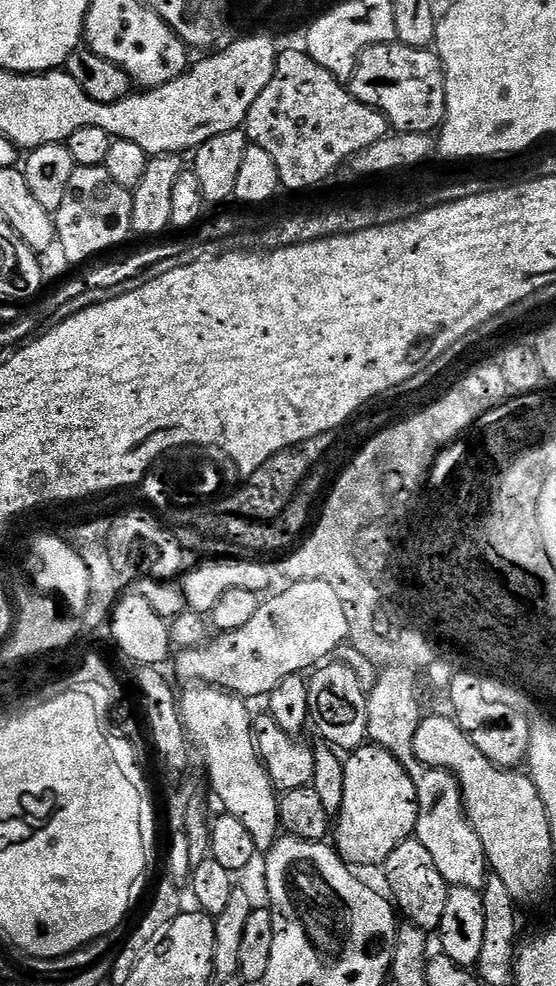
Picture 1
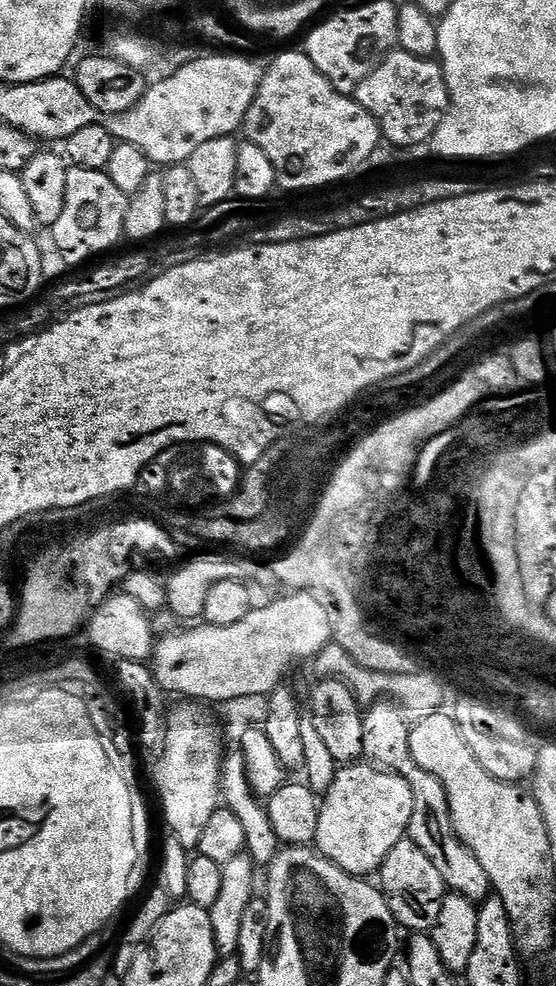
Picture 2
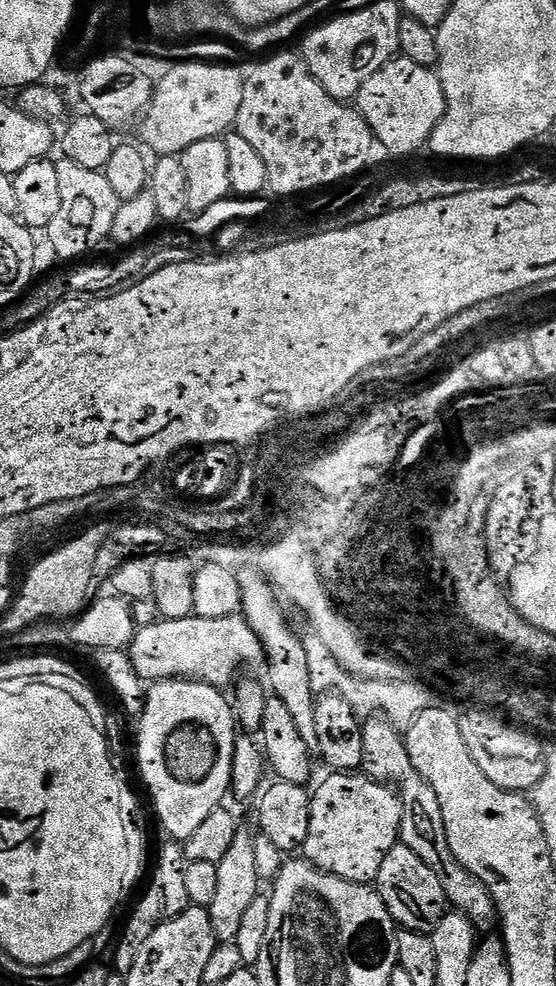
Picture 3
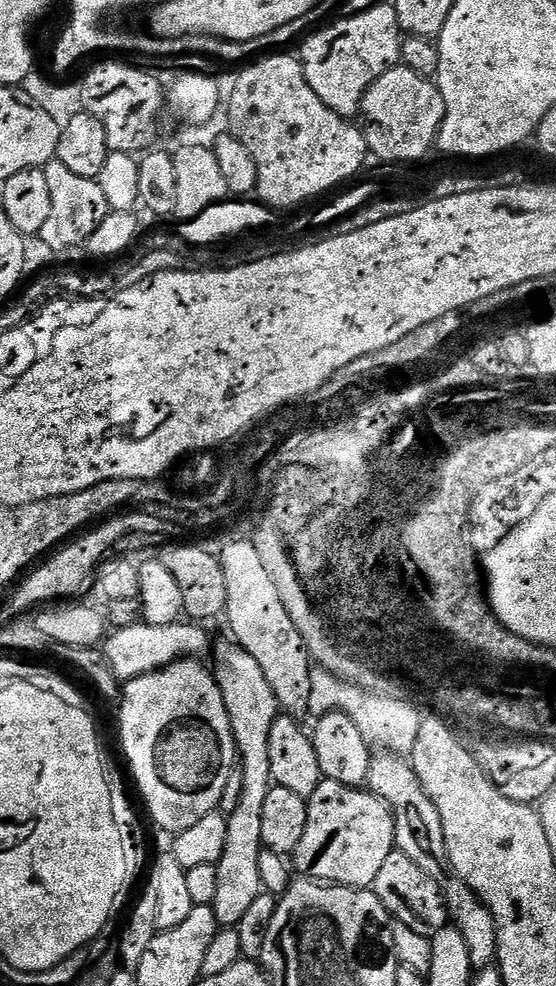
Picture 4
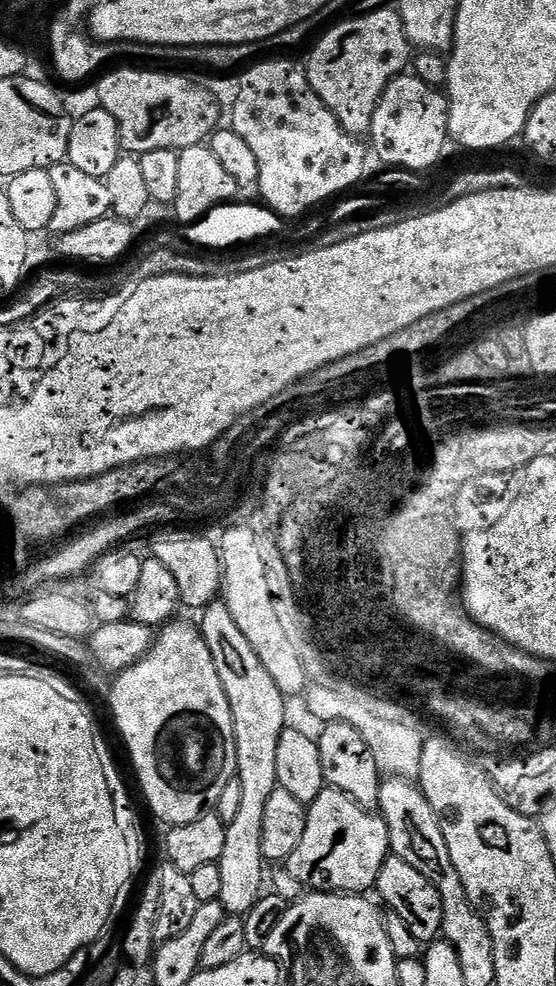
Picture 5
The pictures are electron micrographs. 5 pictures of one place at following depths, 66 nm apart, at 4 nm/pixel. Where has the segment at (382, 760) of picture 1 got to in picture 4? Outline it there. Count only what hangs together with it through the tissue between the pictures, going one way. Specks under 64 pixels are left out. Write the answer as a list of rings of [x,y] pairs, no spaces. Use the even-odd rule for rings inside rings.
[[[321,779],[318,790],[314,790],[314,794],[307,797],[307,801],[306,830],[294,853],[295,871],[309,880],[341,884],[344,888],[371,889],[378,878],[378,870],[382,870],[386,858],[390,858],[396,848],[396,819],[392,807],[375,792],[344,784],[340,780]]]

